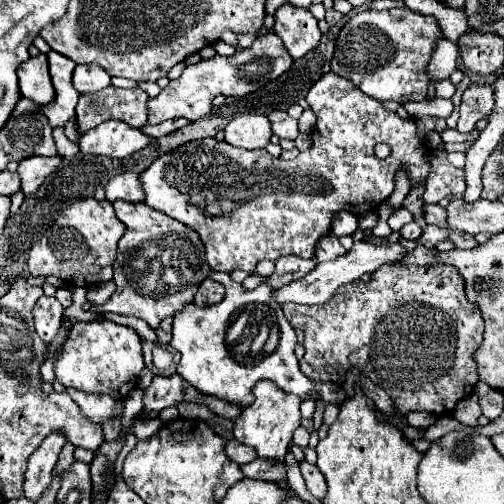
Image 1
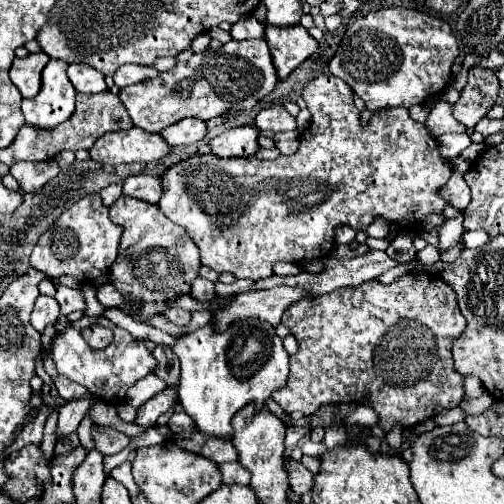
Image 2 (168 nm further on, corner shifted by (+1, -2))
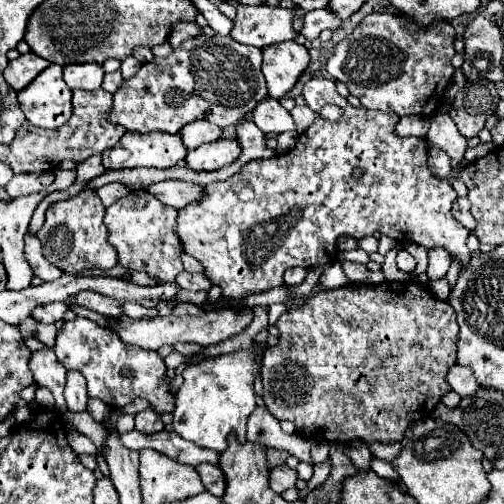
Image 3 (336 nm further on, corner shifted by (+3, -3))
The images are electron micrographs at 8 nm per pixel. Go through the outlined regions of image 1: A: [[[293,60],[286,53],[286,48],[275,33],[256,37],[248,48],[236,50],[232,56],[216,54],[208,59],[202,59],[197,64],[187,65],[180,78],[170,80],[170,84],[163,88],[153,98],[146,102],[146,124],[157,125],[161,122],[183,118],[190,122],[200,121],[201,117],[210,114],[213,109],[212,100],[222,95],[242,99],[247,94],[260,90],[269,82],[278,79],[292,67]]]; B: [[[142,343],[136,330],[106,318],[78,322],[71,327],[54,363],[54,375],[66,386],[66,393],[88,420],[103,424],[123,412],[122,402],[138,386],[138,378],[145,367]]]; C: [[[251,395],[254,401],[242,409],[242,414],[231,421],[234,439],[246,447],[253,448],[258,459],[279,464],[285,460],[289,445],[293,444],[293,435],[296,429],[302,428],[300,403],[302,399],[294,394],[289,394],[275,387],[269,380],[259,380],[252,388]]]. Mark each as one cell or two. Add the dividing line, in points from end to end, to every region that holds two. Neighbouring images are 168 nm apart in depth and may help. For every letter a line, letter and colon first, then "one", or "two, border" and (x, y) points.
A: one
B: two, border (67, 389), (75, 387), (88, 393), (106, 393), (121, 402)
C: one

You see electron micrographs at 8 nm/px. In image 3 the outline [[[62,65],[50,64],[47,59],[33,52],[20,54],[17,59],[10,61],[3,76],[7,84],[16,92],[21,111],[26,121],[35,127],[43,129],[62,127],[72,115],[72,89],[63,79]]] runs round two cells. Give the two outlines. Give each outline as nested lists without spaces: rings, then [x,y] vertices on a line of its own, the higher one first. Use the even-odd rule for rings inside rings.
[[[33,52],[20,54],[17,59],[9,60],[9,64],[3,71],[3,76],[12,90],[18,92],[25,89],[31,81],[34,81],[39,73],[49,67],[49,64],[47,59],[35,55]]]
[[[49,64],[25,89],[16,92],[26,121],[43,129],[62,127],[72,115],[72,89],[63,79],[62,65]]]

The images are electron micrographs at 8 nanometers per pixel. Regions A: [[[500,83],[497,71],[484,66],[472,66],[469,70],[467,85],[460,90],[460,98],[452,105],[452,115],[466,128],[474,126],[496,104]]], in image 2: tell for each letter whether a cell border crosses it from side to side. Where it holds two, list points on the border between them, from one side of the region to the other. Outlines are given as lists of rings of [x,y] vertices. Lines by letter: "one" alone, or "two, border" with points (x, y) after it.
A: one

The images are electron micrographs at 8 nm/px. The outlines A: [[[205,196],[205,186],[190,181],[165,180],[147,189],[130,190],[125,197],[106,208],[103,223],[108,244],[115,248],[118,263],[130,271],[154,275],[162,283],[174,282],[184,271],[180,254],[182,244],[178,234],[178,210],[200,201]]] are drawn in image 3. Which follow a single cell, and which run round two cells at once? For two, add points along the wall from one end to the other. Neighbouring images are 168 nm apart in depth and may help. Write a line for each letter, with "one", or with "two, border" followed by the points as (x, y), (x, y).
A: two, border (145, 190), (165, 204), (178, 209)

